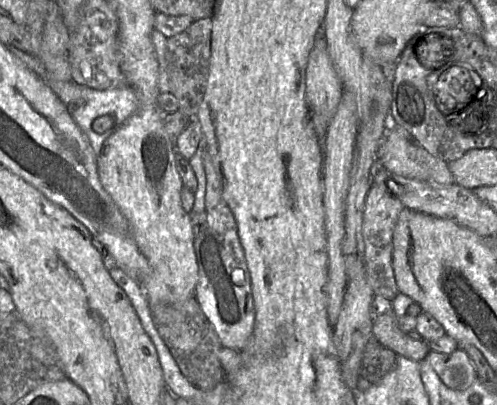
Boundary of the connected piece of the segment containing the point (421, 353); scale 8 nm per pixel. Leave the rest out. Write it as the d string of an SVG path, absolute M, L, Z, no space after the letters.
M393 310L374 316L373 337L397 355L403 355L415 361L425 359L430 352L427 342L401 331L397 325L397 319Z

